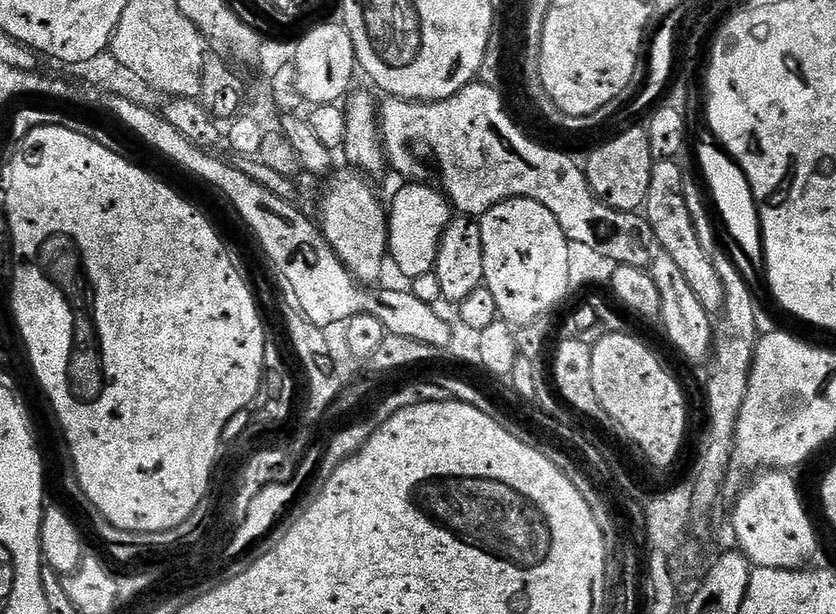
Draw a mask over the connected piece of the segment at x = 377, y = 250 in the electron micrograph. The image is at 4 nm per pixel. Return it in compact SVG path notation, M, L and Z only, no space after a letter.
M344 166L344 169L339 172L339 170L333 171L331 173L330 179L327 181L328 189L324 192L324 197L320 200L320 218L318 217L318 227L321 232L324 233L324 238L326 242L330 244L333 250L336 251L338 258L341 262L348 268L348 271L352 273L352 275L356 278L357 281L360 282L376 282L380 275L384 272L384 260L386 264L386 257L388 256L388 208L386 207L385 201L384 204L380 201L380 196L378 193L372 189L372 184L367 175L365 173L351 167L351 166Z

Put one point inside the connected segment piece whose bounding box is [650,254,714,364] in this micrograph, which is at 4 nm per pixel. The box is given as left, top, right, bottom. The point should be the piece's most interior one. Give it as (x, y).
(689, 327)

